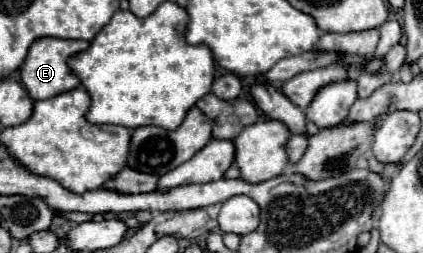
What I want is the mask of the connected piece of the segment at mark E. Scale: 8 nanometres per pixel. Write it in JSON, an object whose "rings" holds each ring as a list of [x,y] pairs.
{"rings":[[[43,37],[37,39],[31,49],[29,55],[21,67],[21,81],[29,93],[29,97],[33,101],[41,101],[41,99],[51,99],[59,93],[77,89],[81,85],[81,81],[75,77],[75,73],[69,69],[67,59],[75,53],[81,53],[89,47],[89,41],[67,41],[67,39],[57,39],[57,37]]]}

